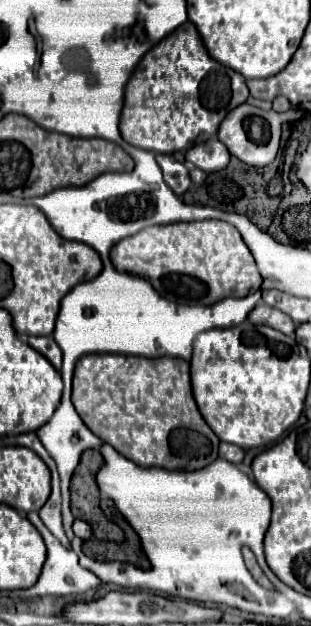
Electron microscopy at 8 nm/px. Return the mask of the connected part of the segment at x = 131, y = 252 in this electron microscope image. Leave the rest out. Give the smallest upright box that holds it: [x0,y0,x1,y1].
[110,219,262,305]

